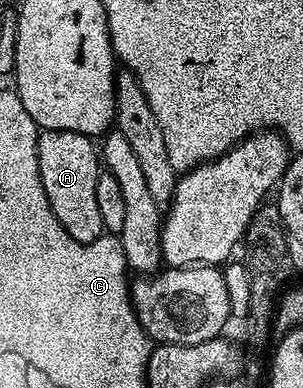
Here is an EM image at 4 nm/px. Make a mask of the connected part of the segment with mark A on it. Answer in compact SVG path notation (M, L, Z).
M41 130L37 136L37 155L43 192L47 192L51 212L55 212L59 224L67 228L67 236L80 242L93 242L101 237L105 225L99 217L99 204L95 200L99 150L94 139L79 132Z

